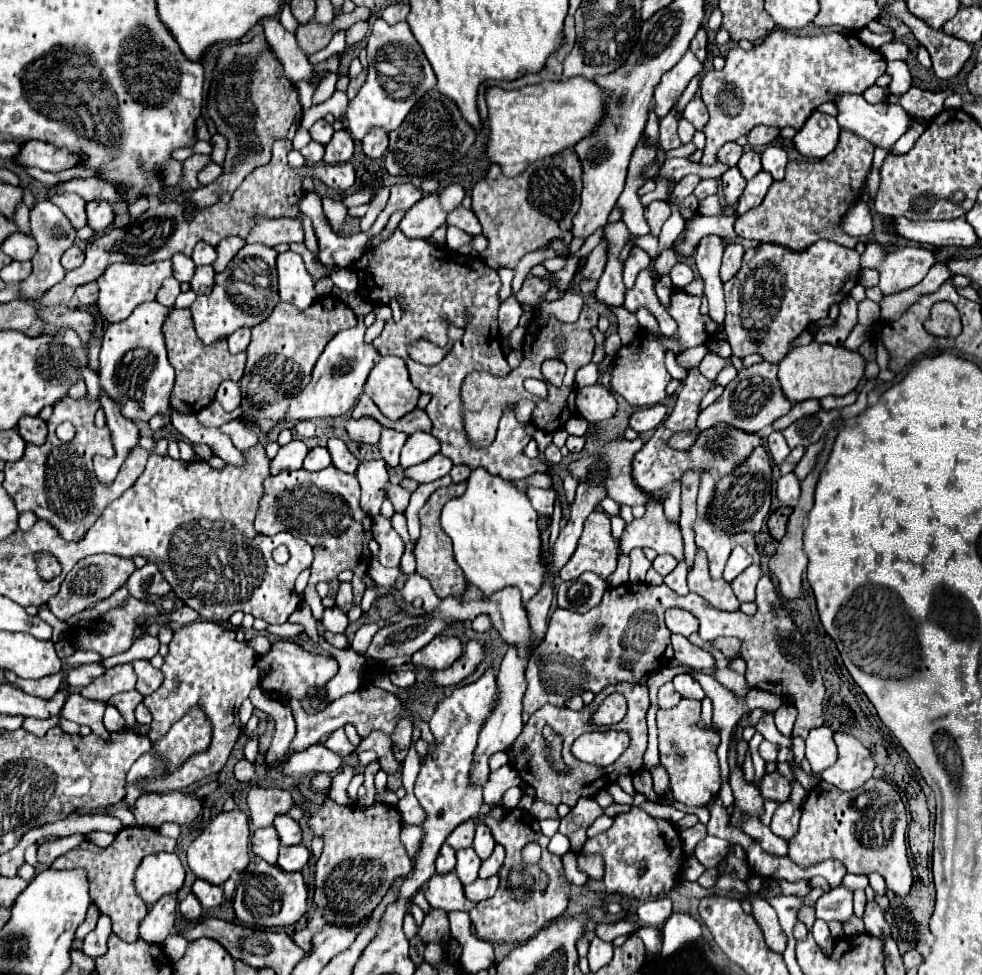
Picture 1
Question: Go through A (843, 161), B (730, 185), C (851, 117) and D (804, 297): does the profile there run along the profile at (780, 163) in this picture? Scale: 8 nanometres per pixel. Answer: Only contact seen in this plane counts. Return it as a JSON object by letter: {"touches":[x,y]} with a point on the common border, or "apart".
{"A":{"touches":[784,173]},"B":"apart","C":"apart","D":"apart"}

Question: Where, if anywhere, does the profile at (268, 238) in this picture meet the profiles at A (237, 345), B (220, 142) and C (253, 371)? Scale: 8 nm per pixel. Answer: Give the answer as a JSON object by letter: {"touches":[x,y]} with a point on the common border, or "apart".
{"A":"apart","B":"apart","C":"apart"}

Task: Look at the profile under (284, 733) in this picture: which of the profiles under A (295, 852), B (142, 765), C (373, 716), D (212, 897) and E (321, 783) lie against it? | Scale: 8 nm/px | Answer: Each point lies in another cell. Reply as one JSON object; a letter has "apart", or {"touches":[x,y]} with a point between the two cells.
{"A":"apart","B":{"touches":[251,690]},"C":{"touches":[295,730]},"D":"apart","E":{"touches":[321,772]}}

